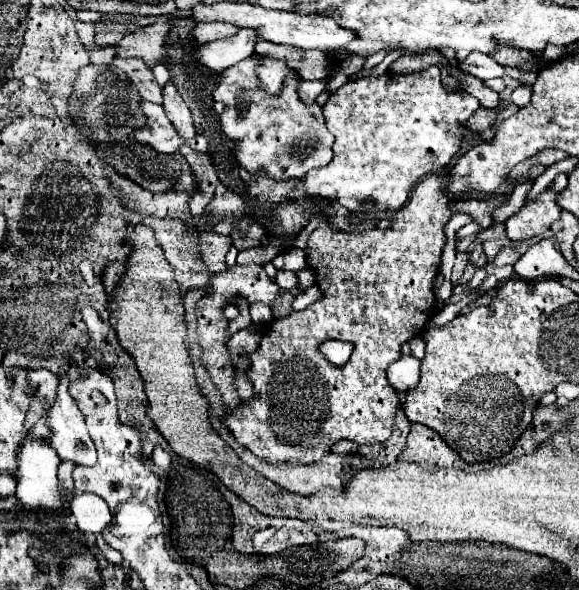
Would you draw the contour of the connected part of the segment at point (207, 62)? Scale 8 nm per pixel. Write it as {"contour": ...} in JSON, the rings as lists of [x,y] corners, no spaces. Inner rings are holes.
{"contour":[[[246,27],[240,29],[234,37],[200,45],[196,59],[210,71],[224,71],[230,65],[250,57],[254,53],[254,45],[258,39],[260,39],[258,31]]]}

